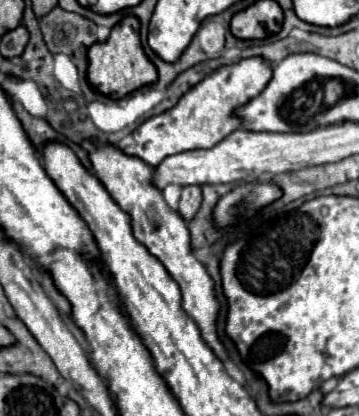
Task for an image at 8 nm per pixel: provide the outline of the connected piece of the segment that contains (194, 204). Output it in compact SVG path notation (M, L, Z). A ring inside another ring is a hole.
M184 186L182 196L180 196L180 206L178 212L184 220L192 220L194 214L198 212L202 204L202 188L200 186Z

